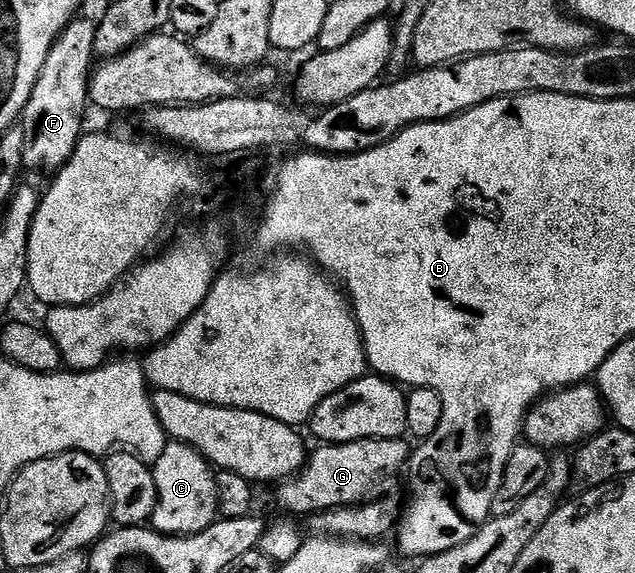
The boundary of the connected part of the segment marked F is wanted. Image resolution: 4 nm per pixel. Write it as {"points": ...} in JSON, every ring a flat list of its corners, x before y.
{"points":[[75,18,59,34,57,41,51,46,51,54,47,54,47,62,43,62,43,70,39,74,39,82,31,90,31,98,27,102,20,128,25,132,24,167,38,168,41,172,56,173,71,158,83,135,81,119,85,116,85,108,89,103,89,78,95,67,95,34,97,25,91,19]]}

